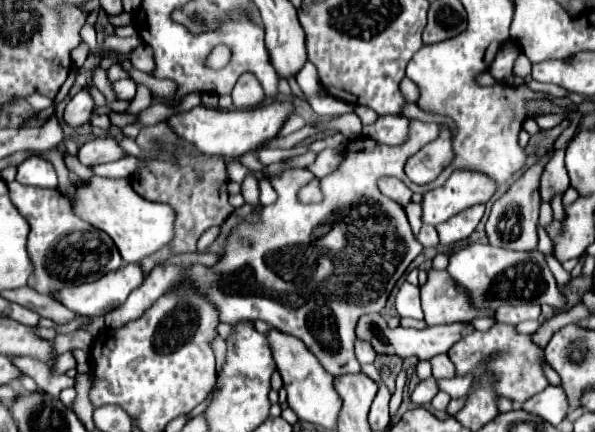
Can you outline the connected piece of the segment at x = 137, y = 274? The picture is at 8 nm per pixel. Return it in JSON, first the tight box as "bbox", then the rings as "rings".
{"bbox":[56,264,144,317],"rings":[[[129,264],[102,275],[98,281],[82,283],[78,287],[66,287],[56,293],[62,305],[76,315],[102,317],[108,311],[120,307],[126,297],[144,283],[144,273],[138,264]]]}

